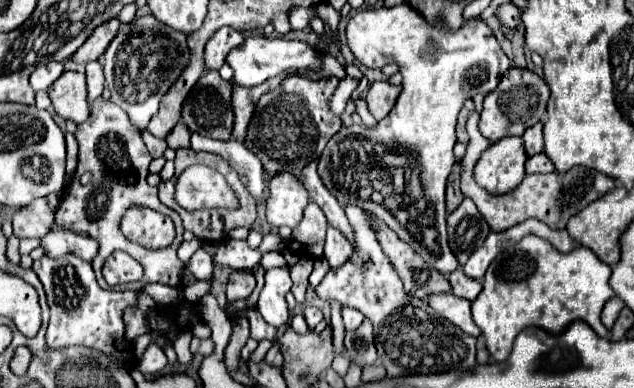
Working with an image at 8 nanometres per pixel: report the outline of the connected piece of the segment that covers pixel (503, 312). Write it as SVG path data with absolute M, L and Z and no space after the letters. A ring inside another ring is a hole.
M532 234L524 236L518 244L504 250L500 256L494 258L494 262L490 264L490 268L484 276L486 296L482 290L480 296L472 302L472 318L474 318L476 326L482 330L482 336L486 338L486 348L488 348L490 356L496 362L504 362L512 352L514 338L526 328L540 328L548 334L558 336L572 322L582 320L598 336L606 336L608 330L600 322L600 312L602 312L606 300L614 296L612 288L608 286L610 272L612 270L606 264L600 264L600 260L596 260L596 256L592 256L592 252L588 252L588 248L574 248L572 252L564 254L564 252L558 252L552 244L548 244L548 240L542 240Z

